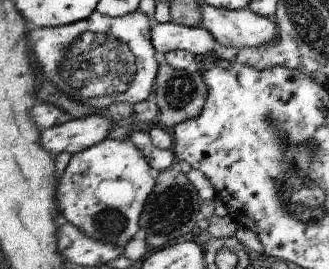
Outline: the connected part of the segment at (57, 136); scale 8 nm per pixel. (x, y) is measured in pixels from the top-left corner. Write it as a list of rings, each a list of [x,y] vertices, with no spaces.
[[[99,114],[72,119],[63,126],[45,130],[45,148],[49,148],[49,152],[69,152],[73,155],[107,139],[109,128],[111,124]]]

